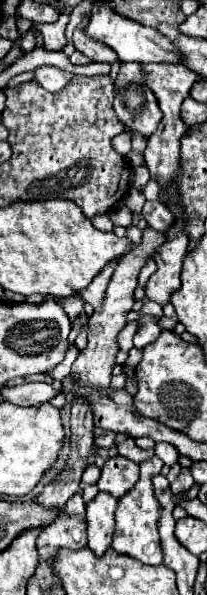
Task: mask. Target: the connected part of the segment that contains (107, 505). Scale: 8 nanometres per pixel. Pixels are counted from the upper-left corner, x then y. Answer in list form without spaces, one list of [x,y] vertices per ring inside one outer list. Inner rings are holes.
[[[98,492],[98,496],[86,504],[88,522],[88,548],[96,556],[104,556],[110,548],[114,536],[114,510],[118,500],[108,496],[108,492]]]

